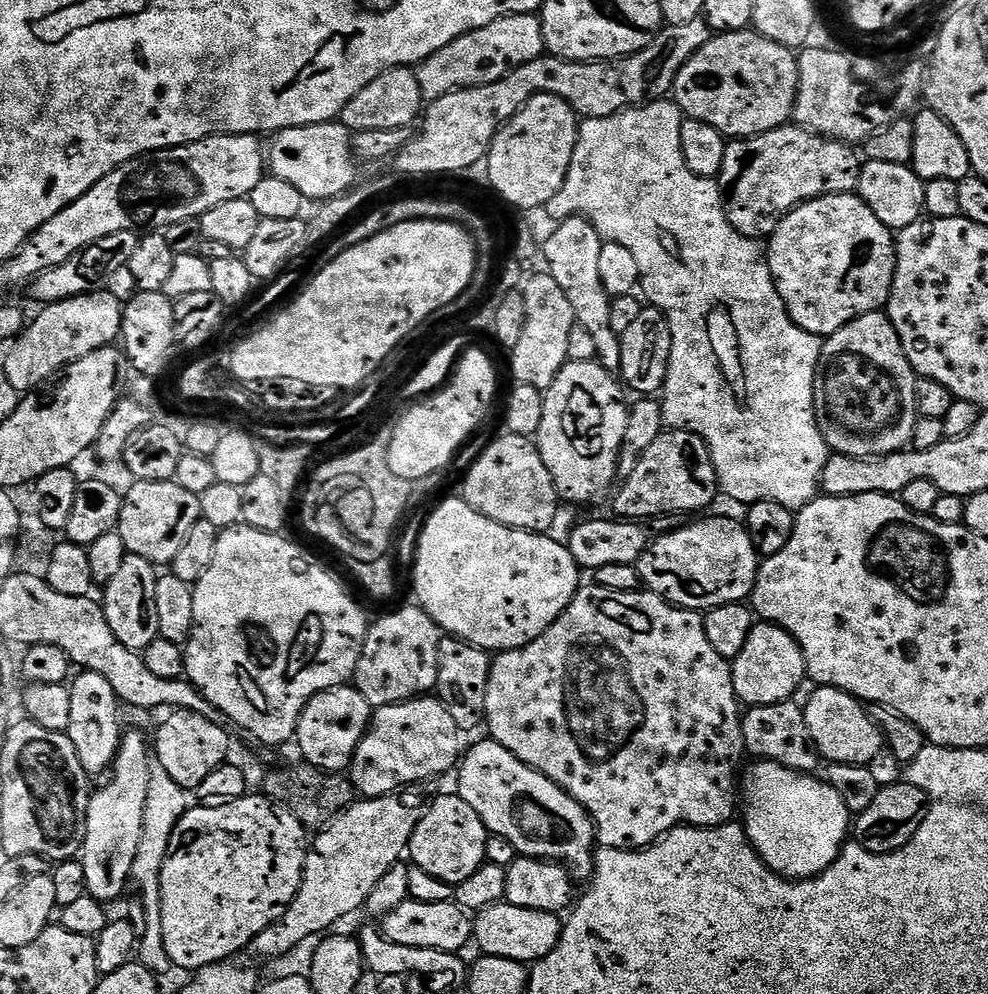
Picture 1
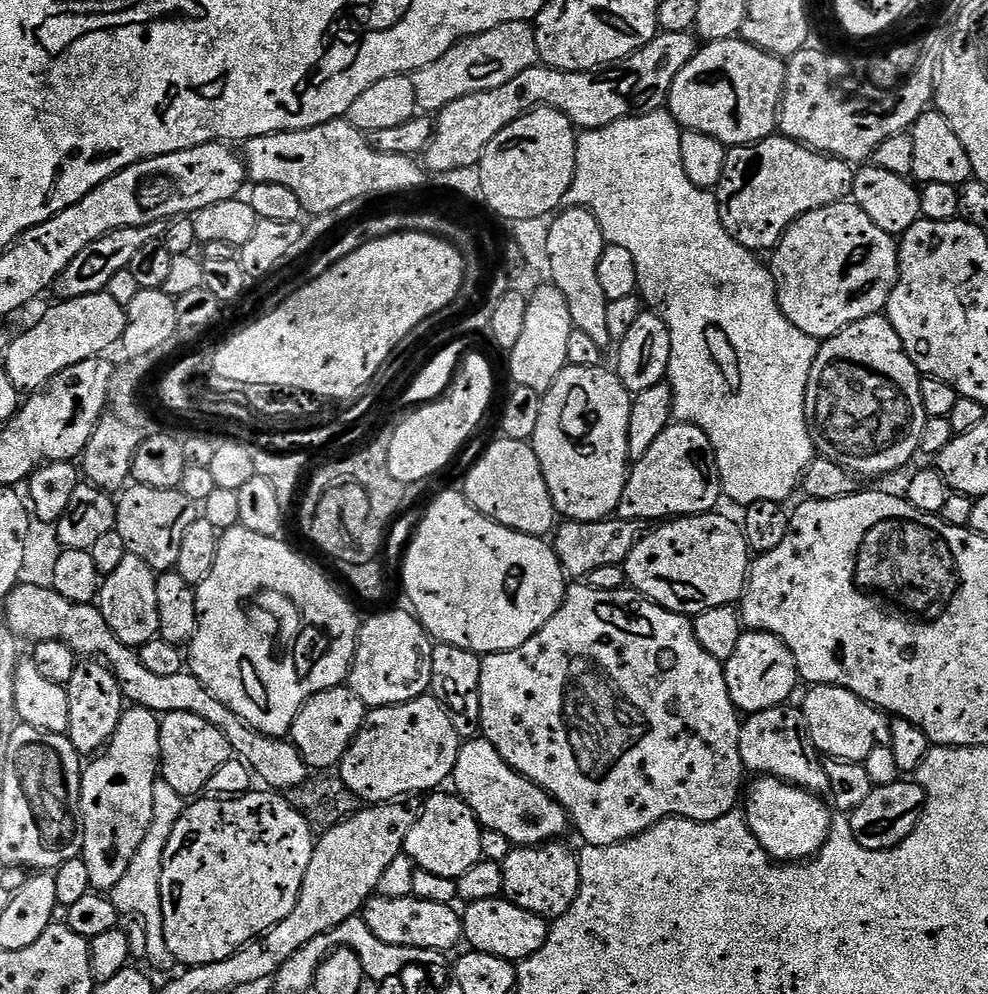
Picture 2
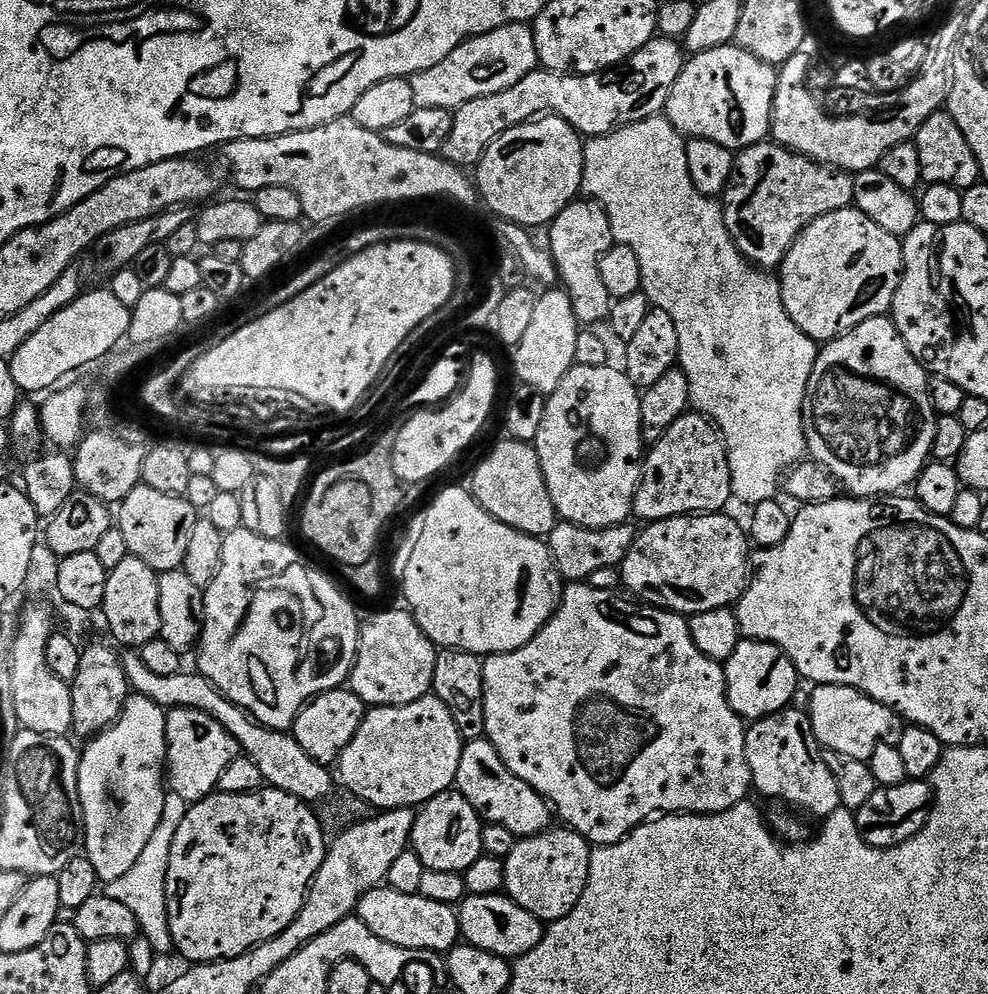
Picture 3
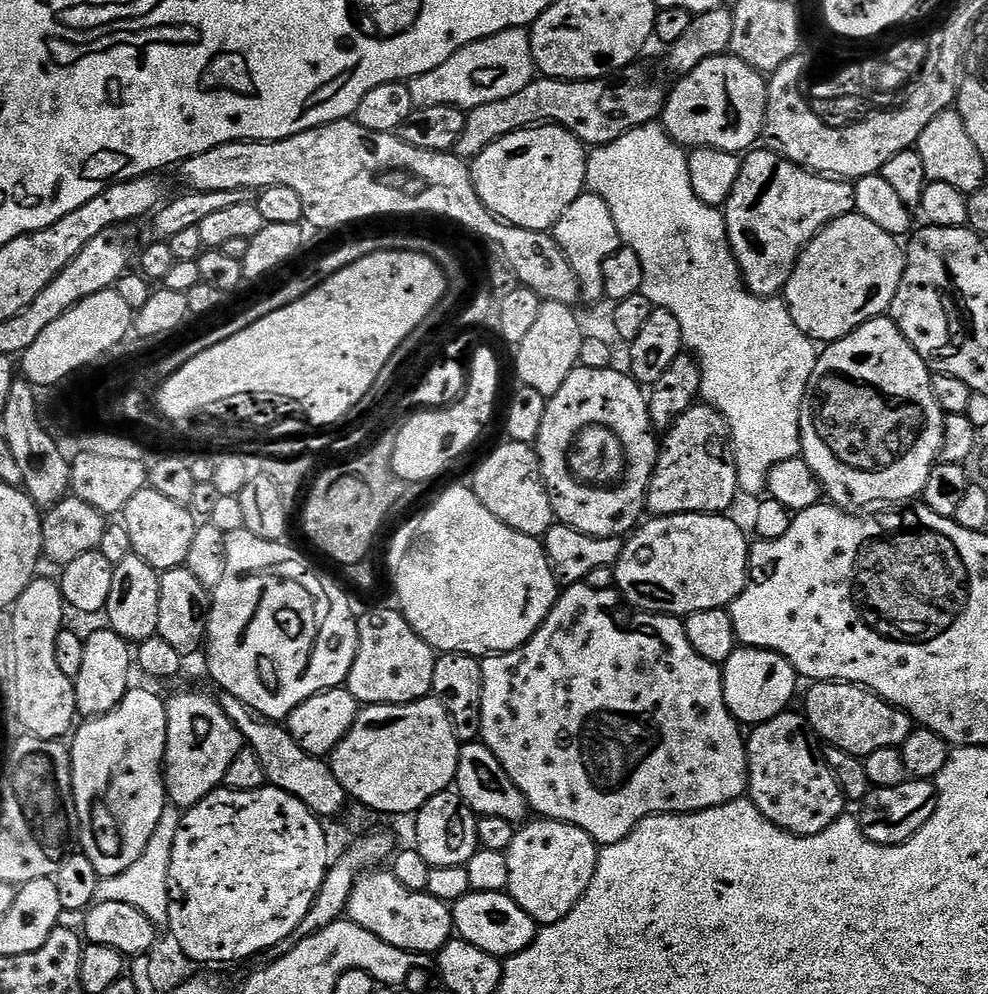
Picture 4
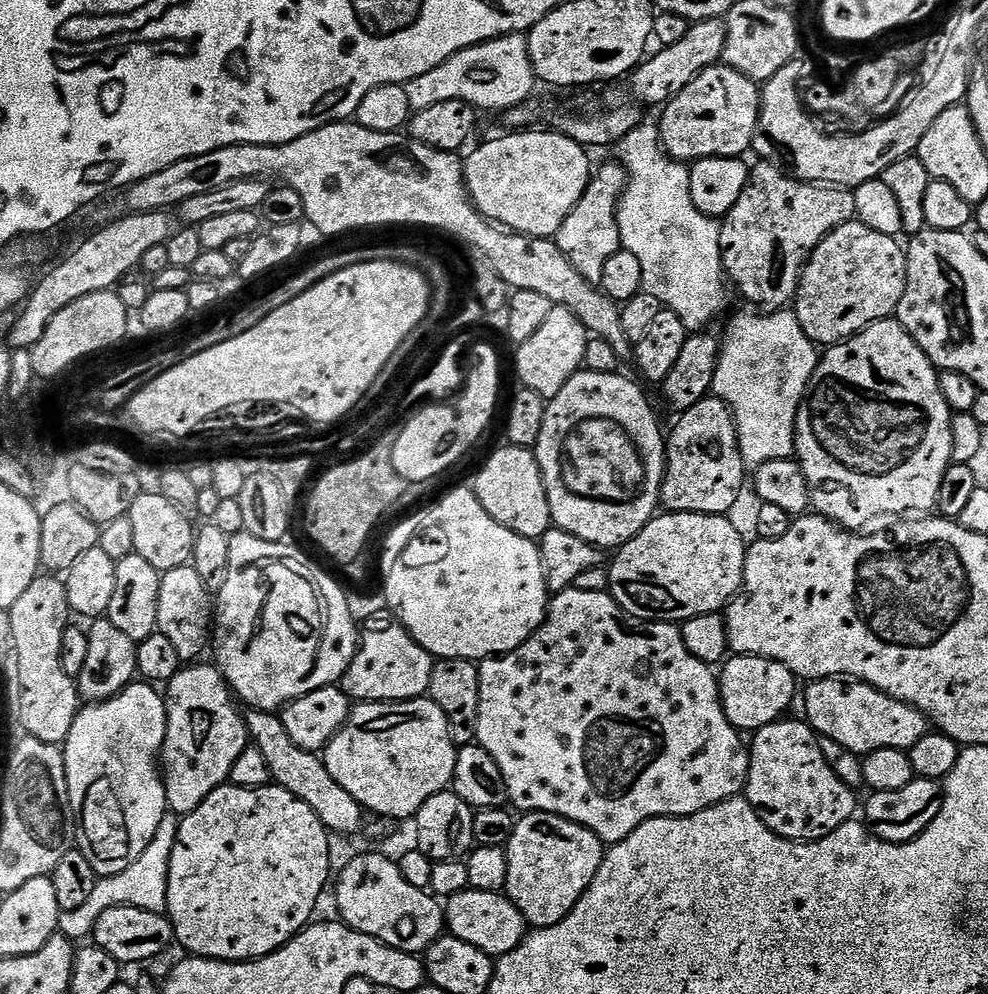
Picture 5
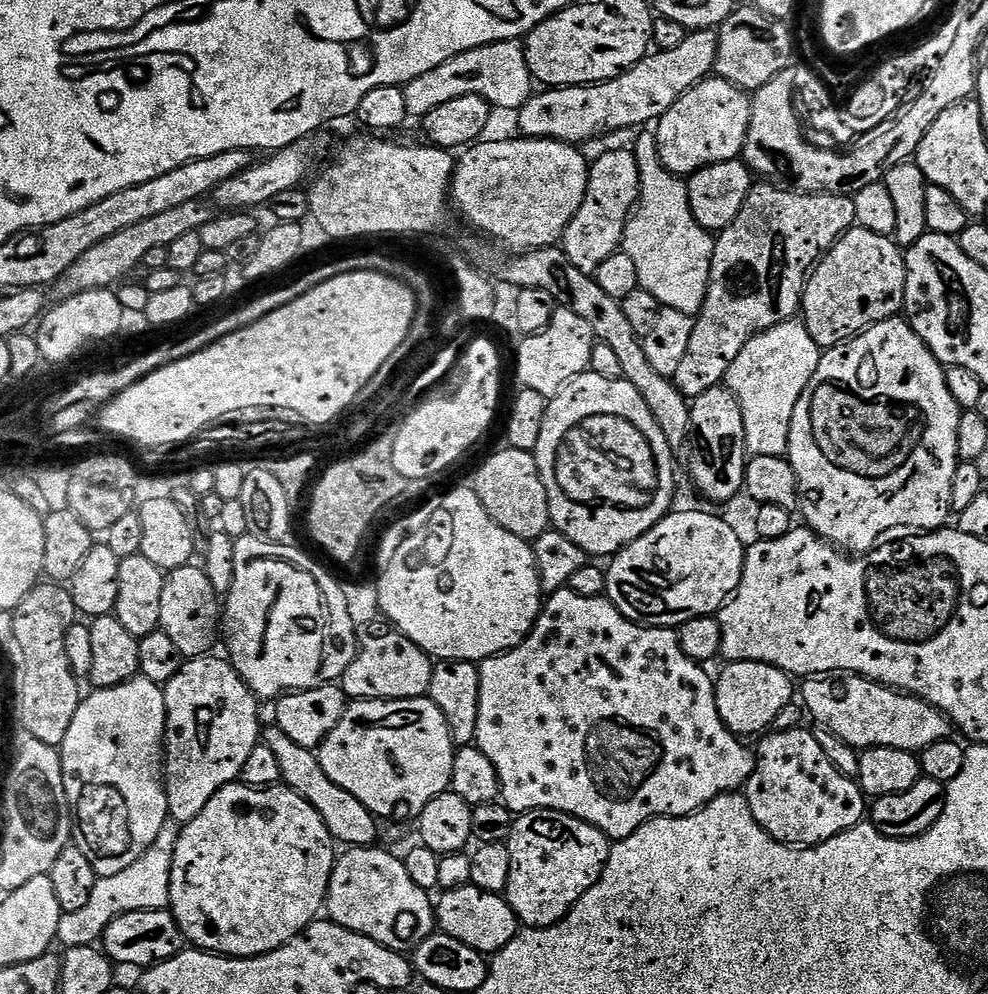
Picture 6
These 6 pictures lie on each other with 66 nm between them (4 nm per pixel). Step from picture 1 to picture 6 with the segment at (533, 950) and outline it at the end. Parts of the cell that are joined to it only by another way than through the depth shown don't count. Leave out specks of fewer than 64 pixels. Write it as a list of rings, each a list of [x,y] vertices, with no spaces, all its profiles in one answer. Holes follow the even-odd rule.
[[[471,886],[453,888],[445,891],[443,895],[444,897],[437,899],[434,904],[439,931],[450,938],[458,938],[458,942],[474,950],[485,954],[498,953],[521,931],[520,919],[503,895],[484,892]]]

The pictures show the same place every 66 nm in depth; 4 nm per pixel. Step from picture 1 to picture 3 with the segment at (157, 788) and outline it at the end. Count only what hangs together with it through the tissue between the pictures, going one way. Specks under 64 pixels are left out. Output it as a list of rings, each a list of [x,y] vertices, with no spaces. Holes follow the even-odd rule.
[[[171,794],[165,795],[162,806],[162,818],[158,818],[158,830],[146,842],[146,850],[122,874],[122,878],[107,881],[103,885],[103,895],[114,898],[114,902],[122,902],[134,914],[134,918],[140,923],[140,932],[150,940],[155,955],[162,958],[167,952],[173,951],[172,935],[170,934],[170,918],[166,910],[166,874],[170,866],[170,846],[174,846],[174,834],[178,834],[178,826],[182,826],[182,818],[186,818],[189,804],[182,798]]]

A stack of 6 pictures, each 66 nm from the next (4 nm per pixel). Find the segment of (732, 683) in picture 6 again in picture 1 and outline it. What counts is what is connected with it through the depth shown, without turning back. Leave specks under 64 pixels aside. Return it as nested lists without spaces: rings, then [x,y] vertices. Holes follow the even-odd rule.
[[[767,622],[753,623],[750,638],[746,638],[746,646],[742,646],[742,654],[731,661],[731,666],[736,698],[744,706],[791,701],[800,683],[806,680],[804,655],[798,642],[785,628]]]

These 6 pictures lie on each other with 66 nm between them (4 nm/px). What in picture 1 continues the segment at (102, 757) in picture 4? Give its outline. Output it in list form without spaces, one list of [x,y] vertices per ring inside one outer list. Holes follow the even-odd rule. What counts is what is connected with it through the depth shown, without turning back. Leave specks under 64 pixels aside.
[[[125,731],[120,753],[112,764],[110,775],[97,792],[95,789],[91,793],[88,801],[82,863],[86,870],[88,895],[95,900],[101,902],[116,900],[123,894],[124,887],[129,887],[134,858],[138,854],[138,842],[142,838],[148,783],[152,777],[153,767],[149,741],[147,744],[140,732]]]

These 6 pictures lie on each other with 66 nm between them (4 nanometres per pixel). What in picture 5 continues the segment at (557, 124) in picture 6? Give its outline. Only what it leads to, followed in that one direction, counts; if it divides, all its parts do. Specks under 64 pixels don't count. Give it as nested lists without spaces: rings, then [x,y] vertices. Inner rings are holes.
[[[723,19],[698,20],[689,27],[686,38],[682,38],[682,42],[656,50],[660,52],[653,51],[630,76],[632,92],[641,100],[639,103],[663,106],[674,99],[686,86],[690,86],[690,82],[694,82],[694,78],[702,74],[702,70],[713,68],[715,64],[721,63],[726,50],[727,33],[728,26]]]

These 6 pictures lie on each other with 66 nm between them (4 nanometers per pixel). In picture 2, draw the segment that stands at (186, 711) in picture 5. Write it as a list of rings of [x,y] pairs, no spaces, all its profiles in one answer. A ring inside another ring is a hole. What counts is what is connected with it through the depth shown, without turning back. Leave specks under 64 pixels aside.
[[[181,712],[163,713],[160,722],[159,775],[170,786],[174,786],[180,796],[199,797],[207,789],[210,778],[214,778],[214,770],[218,770],[218,766],[222,766],[227,760],[233,759],[233,756],[230,742],[226,742],[222,730],[214,730],[214,726],[206,722],[206,718]]]

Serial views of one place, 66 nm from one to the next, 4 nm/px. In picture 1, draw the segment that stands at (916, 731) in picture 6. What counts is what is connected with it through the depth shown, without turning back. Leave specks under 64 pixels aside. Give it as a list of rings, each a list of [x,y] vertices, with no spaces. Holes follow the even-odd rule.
[[[823,686],[815,689],[816,693],[803,705],[806,726],[810,726],[812,740],[816,743],[816,751],[825,761],[834,764],[868,765],[886,746],[884,735],[872,721],[872,713],[861,701],[848,692],[837,688]]]

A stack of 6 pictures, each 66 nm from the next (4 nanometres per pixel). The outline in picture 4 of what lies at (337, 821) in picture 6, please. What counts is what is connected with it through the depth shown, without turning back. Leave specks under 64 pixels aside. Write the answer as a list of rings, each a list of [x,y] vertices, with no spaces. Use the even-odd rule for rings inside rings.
[[[223,693],[219,702],[222,710],[226,710],[226,718],[230,718],[234,726],[238,726],[245,745],[252,748],[254,754],[258,754],[258,762],[262,762],[262,770],[266,770],[266,781],[271,787],[297,796],[311,812],[321,818],[336,816],[343,810],[346,793],[327,759],[306,754],[306,750],[302,750],[302,746],[294,742],[283,723],[260,716],[253,708],[246,706],[246,702],[238,702],[234,694]]]

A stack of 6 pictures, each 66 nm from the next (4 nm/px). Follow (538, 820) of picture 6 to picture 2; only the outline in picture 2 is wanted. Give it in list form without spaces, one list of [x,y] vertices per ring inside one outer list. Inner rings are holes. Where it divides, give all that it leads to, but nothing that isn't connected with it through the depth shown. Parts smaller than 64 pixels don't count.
[[[549,842],[535,846],[516,846],[502,861],[504,865],[504,896],[514,906],[526,910],[530,914],[538,914],[542,919],[555,922],[565,916],[574,906],[580,893],[580,862],[575,851],[564,845],[564,842]]]

